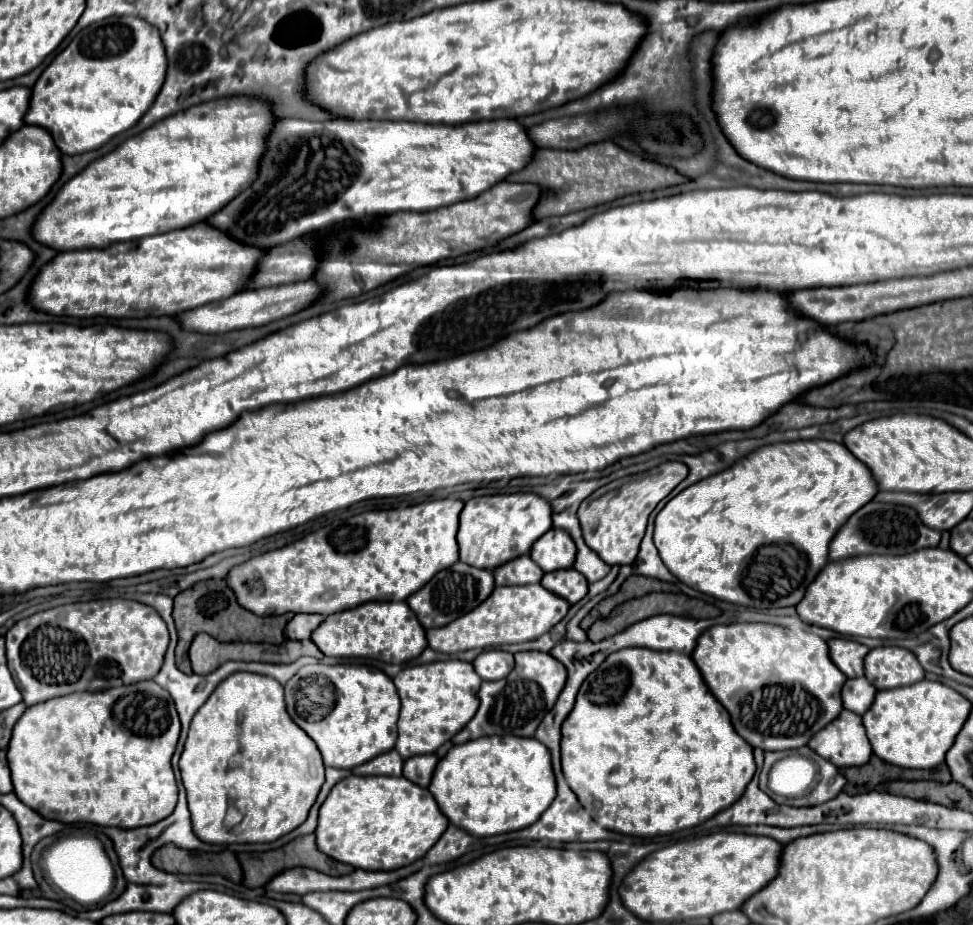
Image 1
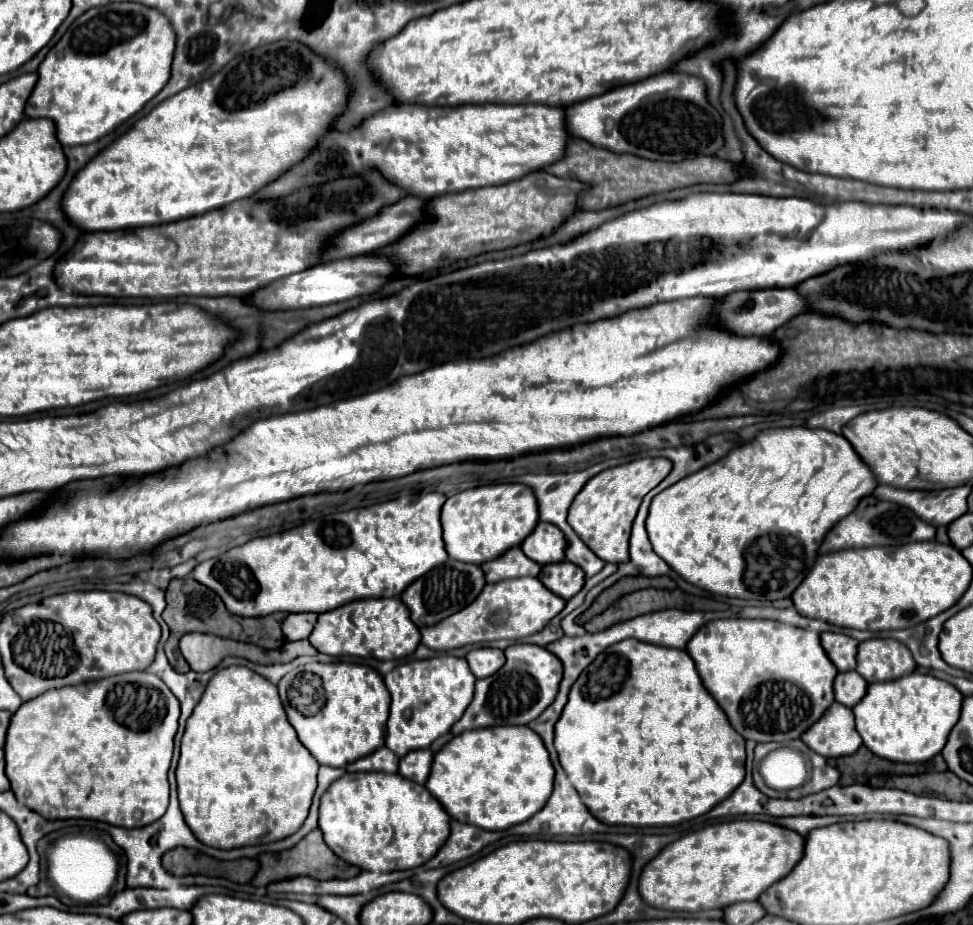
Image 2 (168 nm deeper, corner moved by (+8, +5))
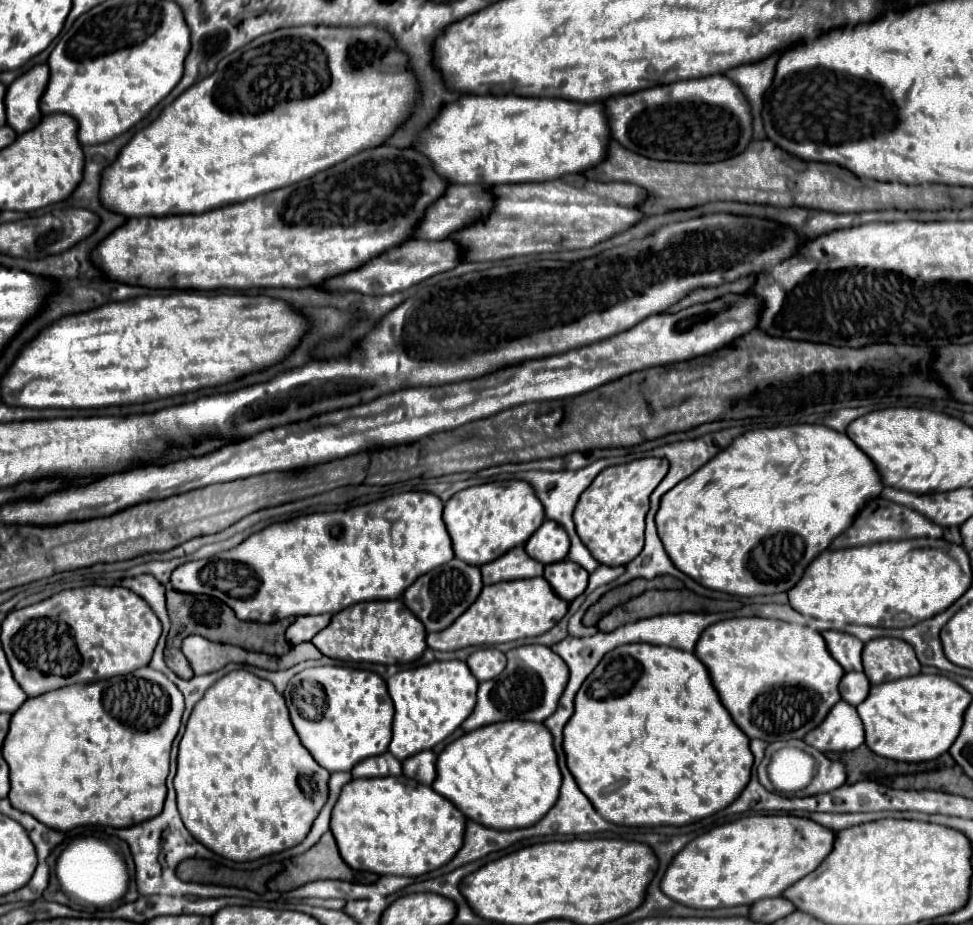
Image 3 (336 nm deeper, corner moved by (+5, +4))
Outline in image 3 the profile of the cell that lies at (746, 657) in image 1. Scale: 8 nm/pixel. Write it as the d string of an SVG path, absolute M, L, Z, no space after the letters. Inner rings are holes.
M771 618L721 620L705 628L695 654L709 668L723 706L749 738L765 742L803 738L841 700L839 680L845 670L829 654L823 636L801 624Z

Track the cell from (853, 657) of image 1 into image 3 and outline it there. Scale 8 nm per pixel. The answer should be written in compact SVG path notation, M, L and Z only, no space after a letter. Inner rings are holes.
M835 630L823 632L823 638L827 642L831 656L845 668L845 672L851 672L851 670L863 672L863 666L861 666L863 642L859 638L845 632L835 632Z

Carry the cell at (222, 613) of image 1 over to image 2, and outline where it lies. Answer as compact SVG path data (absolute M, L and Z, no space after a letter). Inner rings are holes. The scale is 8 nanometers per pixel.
M184 577L184 579L172 579L168 589L166 589L166 613L162 615L164 621L170 627L170 639L166 641L166 655L170 665L176 671L188 671L184 669L184 659L178 651L178 641L182 635L190 633L190 631L198 631L198 633L212 633L218 637L226 637L226 639L236 639L236 641L244 641L244 643L254 643L260 645L264 649L278 649L280 641L284 641L284 633L280 629L286 613L274 613L274 615L266 615L266 617L238 617L232 615L222 599L208 587L200 585L196 579L192 577Z

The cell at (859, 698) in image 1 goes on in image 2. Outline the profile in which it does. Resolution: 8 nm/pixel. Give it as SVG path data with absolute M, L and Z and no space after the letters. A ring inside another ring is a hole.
M846 671L836 675L834 681L836 701L846 707L854 707L866 695L866 689L868 689L866 679L862 679L856 671Z

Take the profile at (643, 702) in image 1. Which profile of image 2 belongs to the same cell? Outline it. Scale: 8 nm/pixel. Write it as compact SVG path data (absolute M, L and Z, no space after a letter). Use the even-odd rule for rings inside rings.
M624 639L622 643L608 647L580 673L580 677L576 679L576 683L570 689L568 703L556 723L554 747L558 751L560 765L566 771L574 789L578 791L582 803L588 807L588 811L598 821L602 821L606 825L648 827L648 825L676 825L676 823L690 821L694 817L708 813L714 805L724 801L744 781L744 775L746 775L744 737L738 737L738 733L734 733L734 729L730 729L730 723L726 721L726 715L722 713L720 705L704 689L692 657L686 651L670 649L670 647L656 647L650 643L642 643L638 639Z

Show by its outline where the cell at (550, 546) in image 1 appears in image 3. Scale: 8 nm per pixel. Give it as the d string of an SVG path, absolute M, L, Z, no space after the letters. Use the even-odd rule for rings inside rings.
M545 520L541 528L525 542L525 552L541 564L559 562L569 552L569 536L557 522Z

